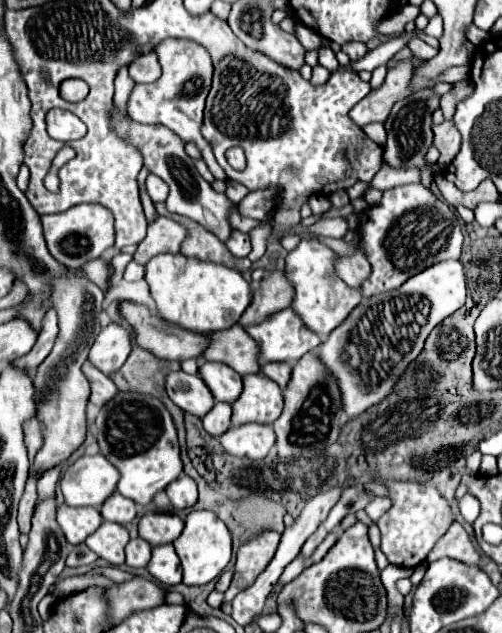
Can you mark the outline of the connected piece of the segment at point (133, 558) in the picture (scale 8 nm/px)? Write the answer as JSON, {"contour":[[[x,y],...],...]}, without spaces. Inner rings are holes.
{"contour":[[[132,539],[126,545],[126,565],[128,567],[146,567],[150,561],[152,547],[144,539]]]}

